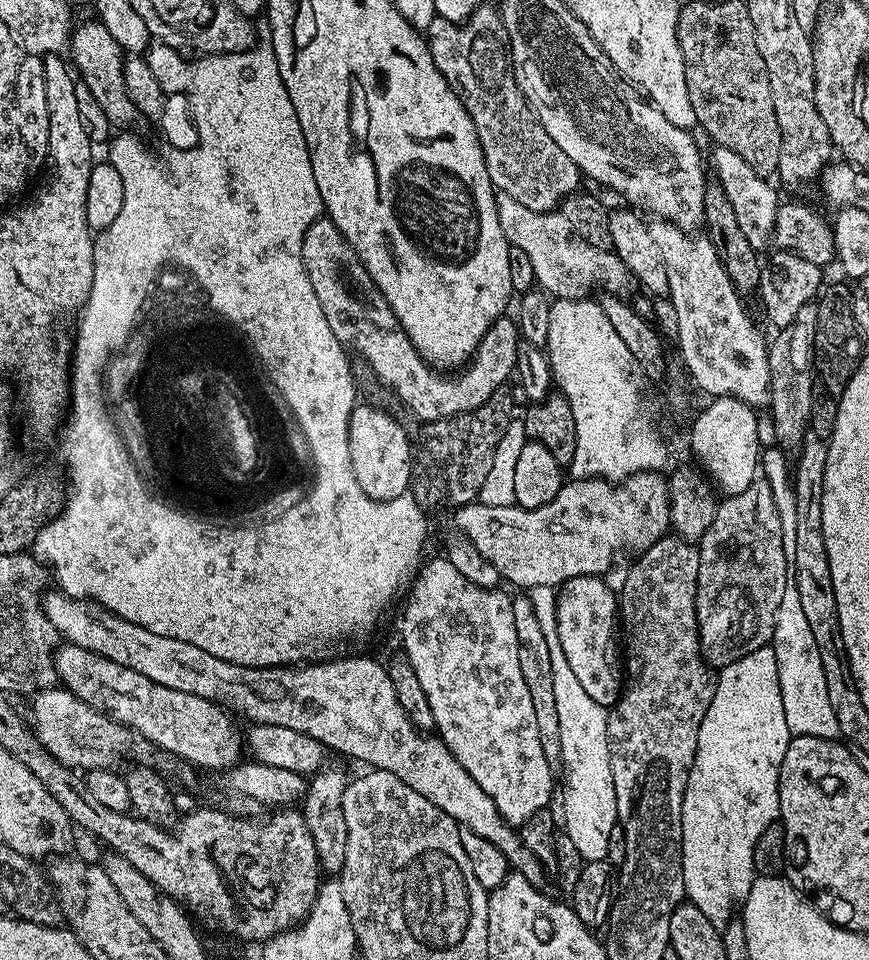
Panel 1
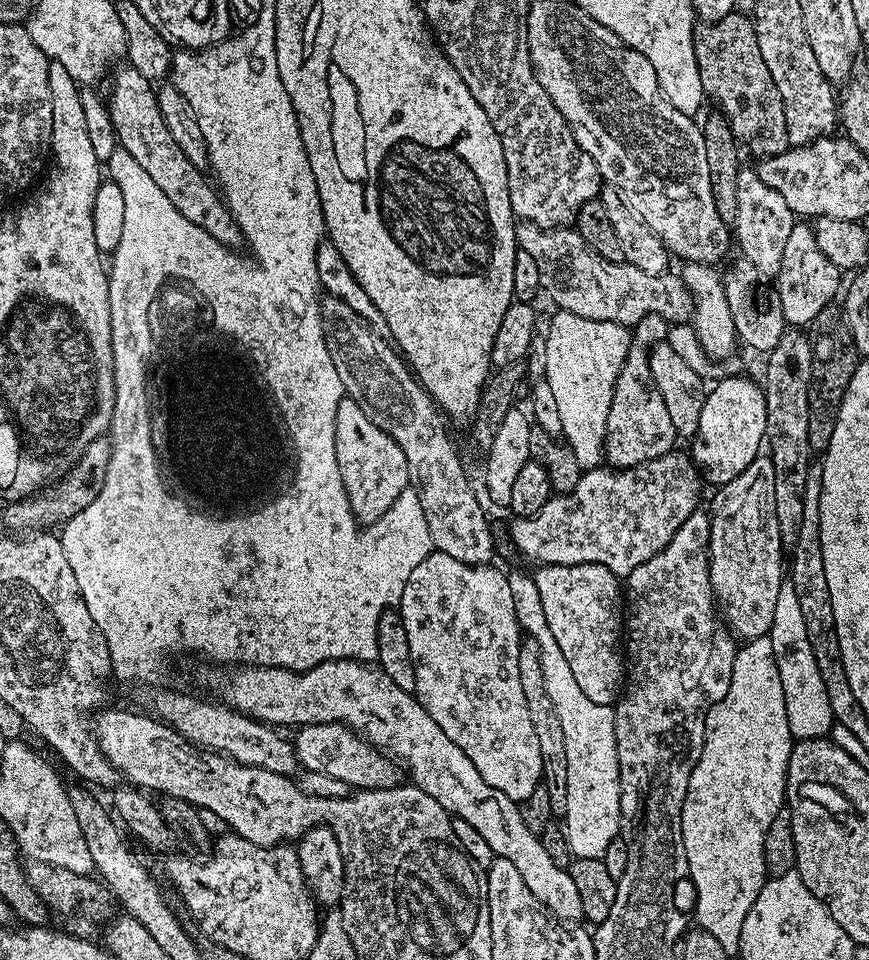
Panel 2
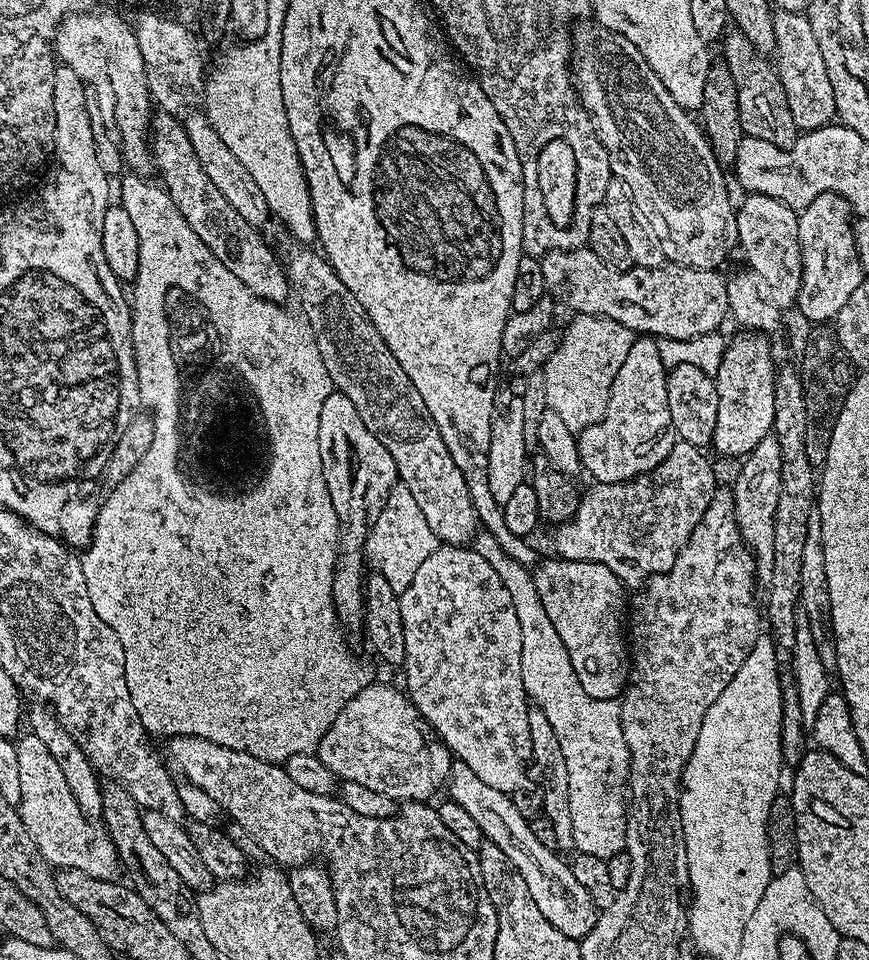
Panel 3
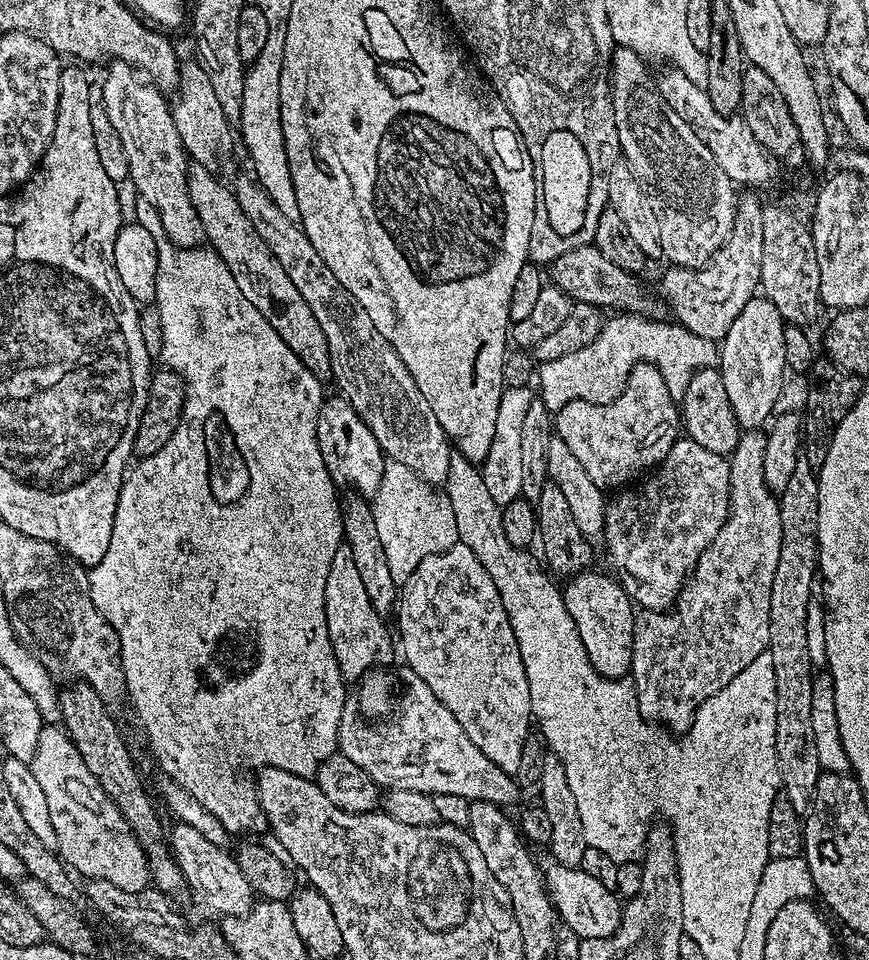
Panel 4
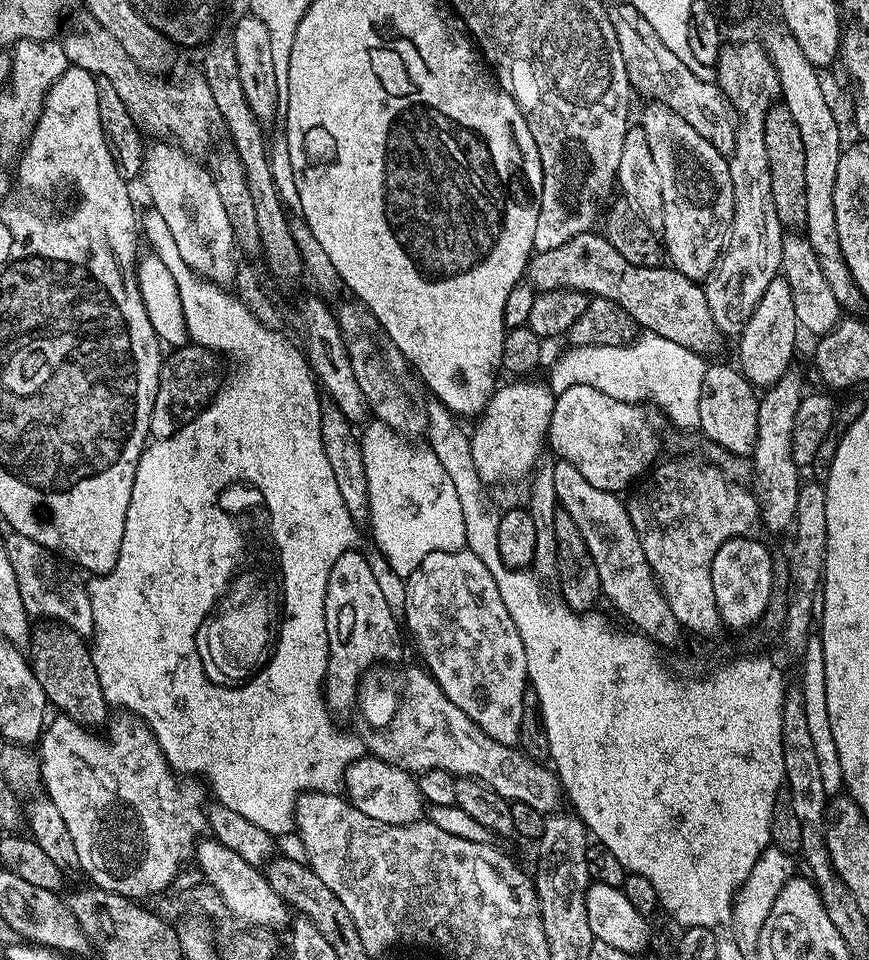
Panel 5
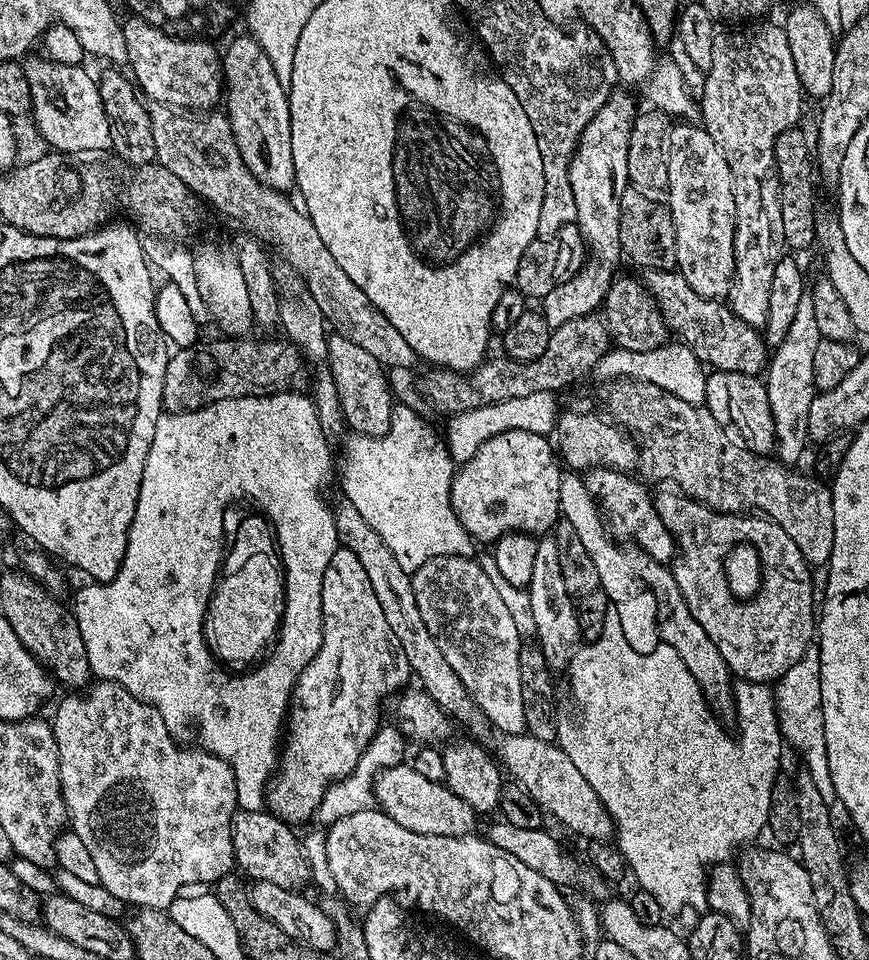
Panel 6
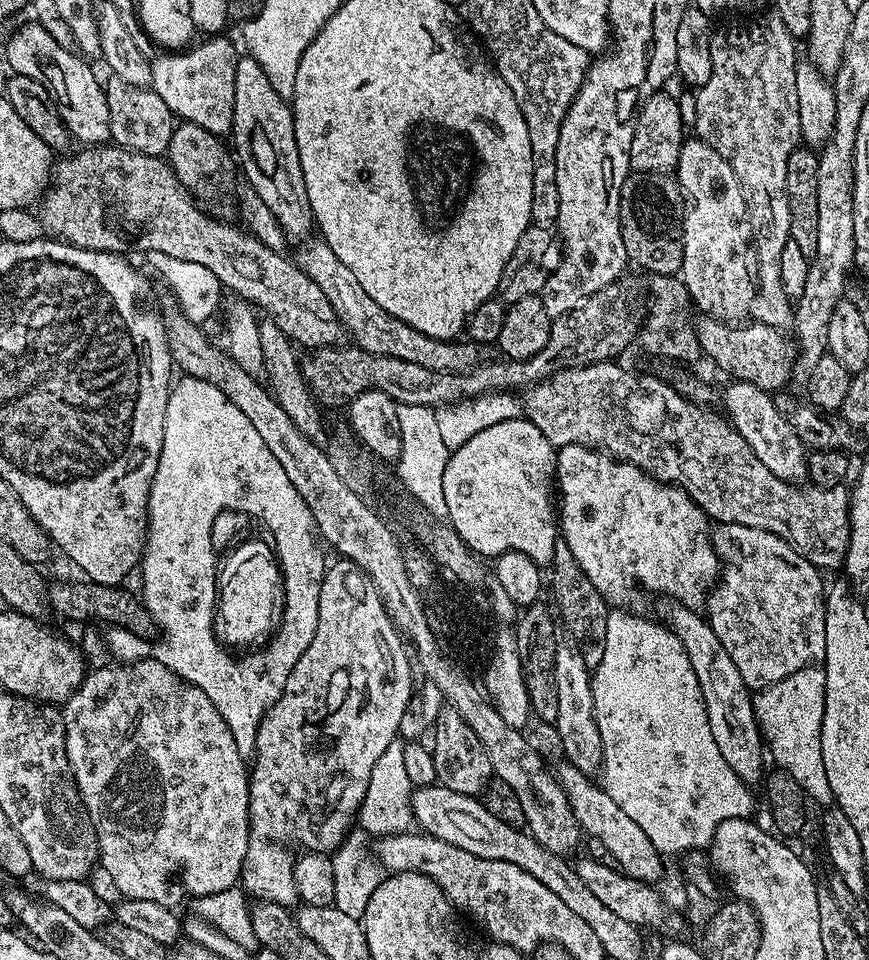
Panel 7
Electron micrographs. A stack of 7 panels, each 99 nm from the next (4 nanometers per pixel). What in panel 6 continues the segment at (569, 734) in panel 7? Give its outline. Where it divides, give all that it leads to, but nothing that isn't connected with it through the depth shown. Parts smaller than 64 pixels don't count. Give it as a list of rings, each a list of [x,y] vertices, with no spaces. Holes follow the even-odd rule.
[[[544,536],[538,540],[538,551],[534,554],[533,573],[528,583],[528,597],[537,645],[546,658],[548,667],[562,670],[567,667],[582,636],[582,622],[573,602],[566,591],[562,566],[559,565],[558,548],[552,537]]]

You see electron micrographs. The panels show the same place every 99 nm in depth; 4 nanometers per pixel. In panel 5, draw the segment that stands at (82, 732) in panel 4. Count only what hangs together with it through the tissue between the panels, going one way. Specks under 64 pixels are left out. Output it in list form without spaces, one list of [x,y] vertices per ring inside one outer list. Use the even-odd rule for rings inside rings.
[[[48,622],[31,633],[30,663],[32,673],[38,678],[42,690],[48,696],[49,705],[63,715],[80,721],[85,726],[96,726],[108,716],[110,705],[98,682],[98,670],[92,661],[89,641],[81,633],[56,622]]]

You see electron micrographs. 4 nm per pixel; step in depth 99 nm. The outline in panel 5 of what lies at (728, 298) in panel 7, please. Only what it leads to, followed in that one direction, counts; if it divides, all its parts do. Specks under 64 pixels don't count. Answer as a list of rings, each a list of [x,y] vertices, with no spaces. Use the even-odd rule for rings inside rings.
[[[651,101],[646,104],[646,108],[642,112],[642,121],[640,127],[646,134],[647,142],[650,145],[651,160],[654,162],[654,174],[658,183],[660,184],[660,198],[662,200],[662,240],[666,245],[666,256],[669,256],[671,267],[677,268],[682,274],[686,274],[686,278],[695,280],[697,282],[703,281],[705,278],[711,276],[713,268],[716,267],[725,247],[726,237],[732,226],[732,215],[734,214],[734,186],[730,182],[730,170],[728,169],[728,160],[722,153],[715,148],[712,143],[706,138],[702,138],[702,134],[698,134],[694,130],[694,126],[686,126],[686,122],[682,122],[682,118],[678,118],[678,114],[674,114],[668,107],[662,106],[656,101]]]

